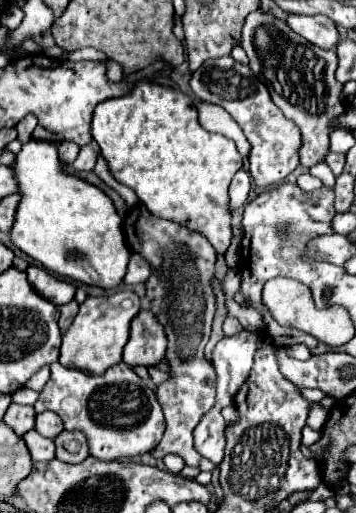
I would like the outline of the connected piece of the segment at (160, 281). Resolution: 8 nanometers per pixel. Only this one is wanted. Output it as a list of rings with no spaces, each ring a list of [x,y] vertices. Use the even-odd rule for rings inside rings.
[[[143,204],[129,208],[123,228],[125,228],[125,236],[127,236],[131,250],[139,252],[145,260],[151,262],[153,272],[151,272],[151,278],[147,280],[147,298],[151,300],[151,310],[155,312],[157,320],[163,324],[167,338],[169,338],[167,354],[165,354],[165,362],[169,364],[169,380],[165,380],[163,384],[157,386],[157,400],[163,408],[167,428],[165,428],[163,440],[149,454],[153,458],[163,458],[167,454],[179,454],[187,466],[197,466],[199,470],[213,472],[217,466],[213,466],[207,458],[203,458],[193,448],[193,430],[199,424],[199,420],[203,418],[203,414],[215,406],[215,378],[217,376],[215,376],[213,364],[205,360],[203,348],[209,340],[211,322],[213,322],[213,314],[215,314],[215,296],[209,288],[209,280],[213,276],[213,264],[215,264],[217,252],[215,252],[215,248],[211,248],[211,244],[199,232],[193,232],[193,230],[179,226],[171,220],[157,218]]]

